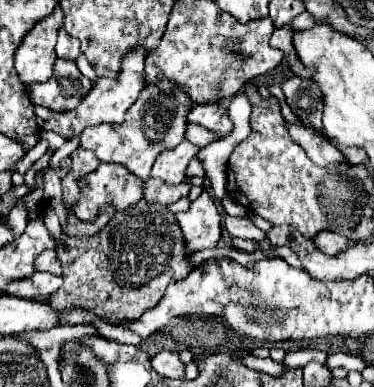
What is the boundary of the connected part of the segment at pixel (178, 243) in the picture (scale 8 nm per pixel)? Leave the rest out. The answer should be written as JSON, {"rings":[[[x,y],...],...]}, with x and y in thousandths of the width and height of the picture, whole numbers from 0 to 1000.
{"rings":[[[385,514],[369,519],[364,530],[348,530],[332,545],[305,545],[289,581],[246,612],[209,612],[209,618],[166,612],[166,633],[150,649],[166,674],[171,736],[128,767],[139,798],[171,809],[214,793],[299,835],[374,824],[385,804],[422,788],[449,731],[492,721],[519,695],[519,685],[508,685],[508,659],[497,654],[492,607],[481,597],[465,550],[439,530],[396,525]]]}

